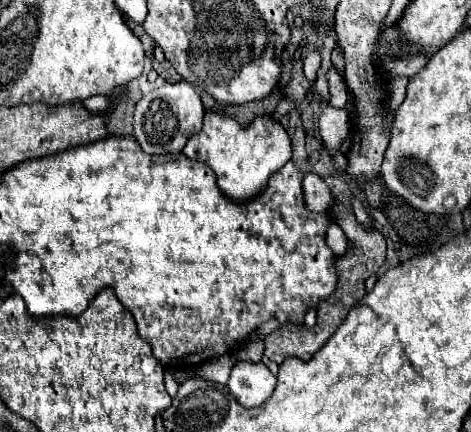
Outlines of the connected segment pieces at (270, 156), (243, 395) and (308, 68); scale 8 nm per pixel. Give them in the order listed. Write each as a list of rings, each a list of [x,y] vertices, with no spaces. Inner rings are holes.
[[[207,112],[201,132],[197,132],[195,136],[191,136],[191,140],[187,140],[183,154],[189,160],[205,162],[215,172],[217,186],[219,186],[221,194],[225,198],[231,198],[231,202],[235,202],[235,204],[243,204],[243,202],[249,202],[255,196],[261,196],[265,192],[269,178],[291,158],[291,142],[289,142],[289,134],[285,132],[285,128],[281,124],[273,122],[271,116],[255,118],[249,128],[243,128],[233,118],[227,118],[227,116],[221,116],[215,112]]]
[[[237,362],[231,370],[229,390],[245,408],[261,406],[275,390],[277,378],[263,362]]]
[[[311,52],[311,54],[307,54],[307,58],[303,60],[303,64],[305,64],[305,76],[307,76],[307,80],[309,80],[309,84],[311,84],[311,90],[315,90],[315,80],[317,80],[317,70],[319,70],[319,64],[321,64],[321,56],[319,56],[319,52]]]

